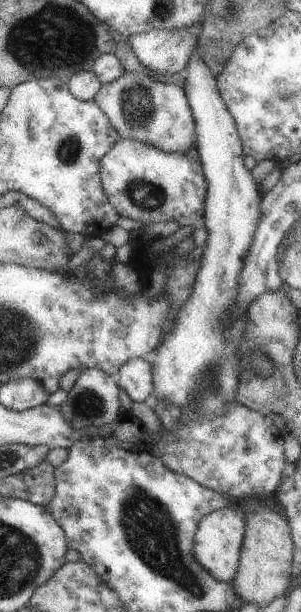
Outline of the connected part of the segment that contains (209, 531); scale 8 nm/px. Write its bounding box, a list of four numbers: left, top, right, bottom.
[194,508,246,583]

